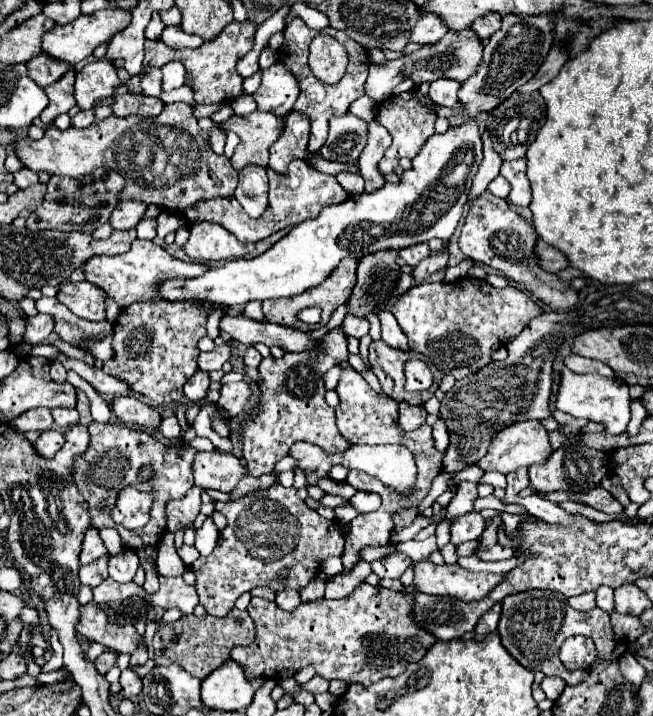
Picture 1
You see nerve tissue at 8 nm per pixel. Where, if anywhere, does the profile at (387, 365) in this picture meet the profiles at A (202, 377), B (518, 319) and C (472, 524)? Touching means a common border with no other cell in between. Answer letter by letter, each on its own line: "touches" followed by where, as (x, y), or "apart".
A: apart
B: touches (419, 353)
C: apart

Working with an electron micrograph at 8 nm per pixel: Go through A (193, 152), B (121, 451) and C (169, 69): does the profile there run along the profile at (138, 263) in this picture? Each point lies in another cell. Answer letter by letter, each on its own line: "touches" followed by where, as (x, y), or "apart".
A: apart
B: apart
C: apart

